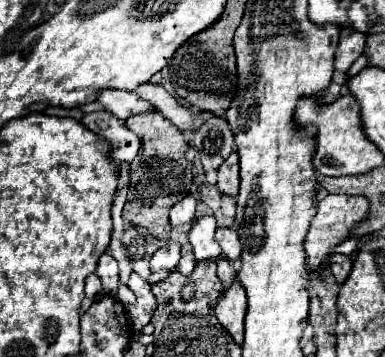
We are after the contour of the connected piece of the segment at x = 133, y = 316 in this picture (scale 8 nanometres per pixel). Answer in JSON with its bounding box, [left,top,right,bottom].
[125,273,157,331]

